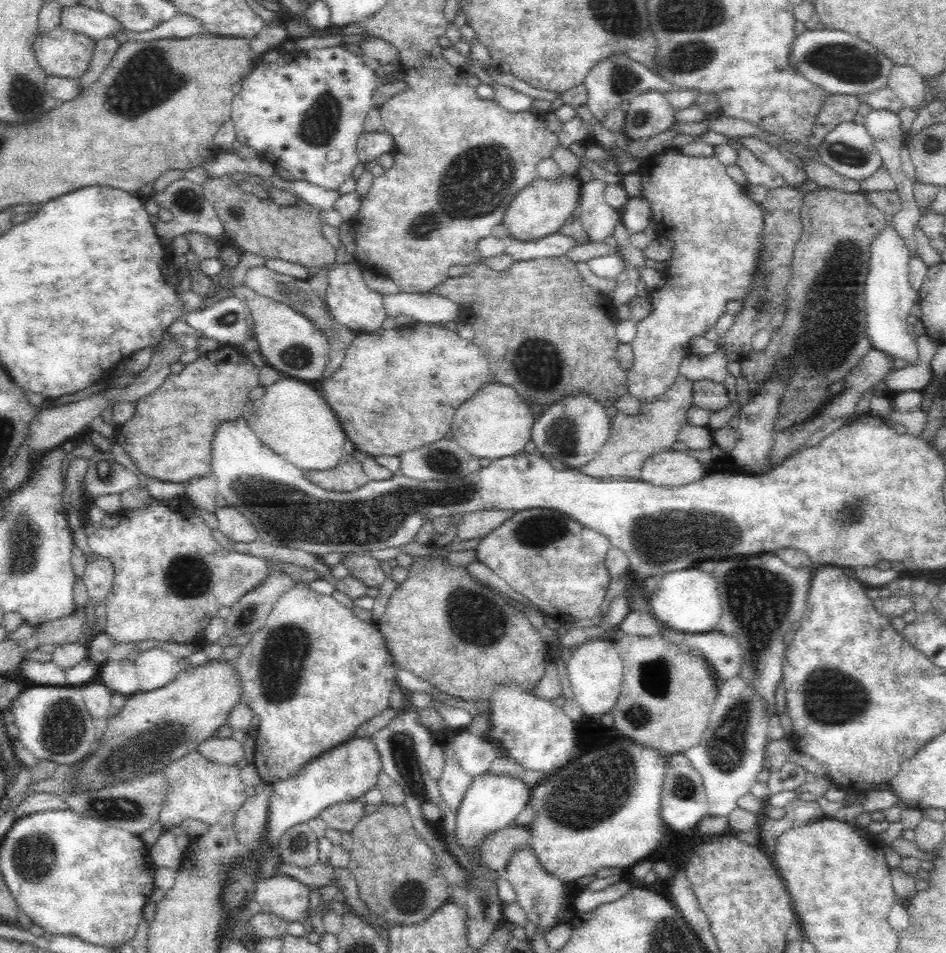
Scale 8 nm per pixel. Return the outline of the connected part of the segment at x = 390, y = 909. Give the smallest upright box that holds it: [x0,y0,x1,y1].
[347,802,450,924]

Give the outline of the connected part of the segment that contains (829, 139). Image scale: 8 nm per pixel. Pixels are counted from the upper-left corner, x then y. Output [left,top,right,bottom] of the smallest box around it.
[817,121,883,181]

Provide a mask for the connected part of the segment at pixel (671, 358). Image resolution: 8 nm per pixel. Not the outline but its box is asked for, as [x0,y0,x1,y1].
[627,148,764,403]

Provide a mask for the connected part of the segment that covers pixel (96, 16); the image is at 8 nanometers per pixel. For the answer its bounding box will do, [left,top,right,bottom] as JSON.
[58,5,126,40]

